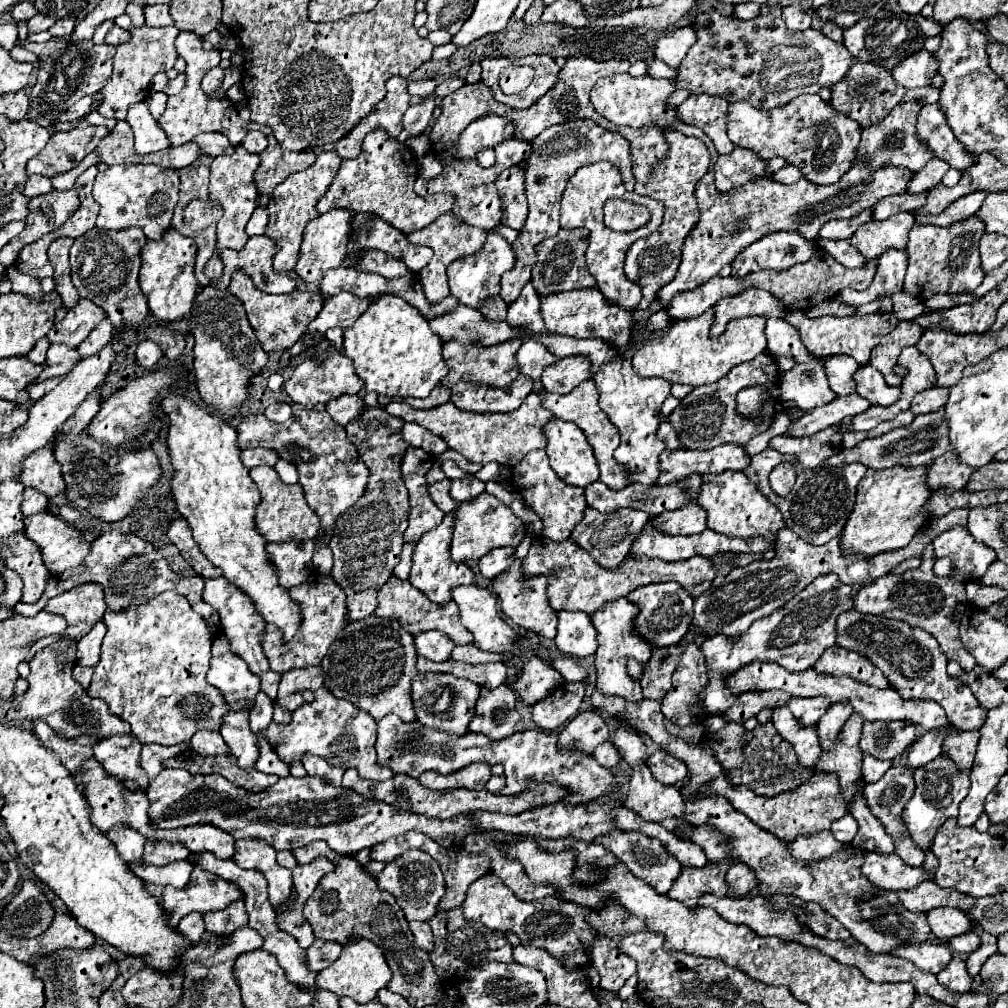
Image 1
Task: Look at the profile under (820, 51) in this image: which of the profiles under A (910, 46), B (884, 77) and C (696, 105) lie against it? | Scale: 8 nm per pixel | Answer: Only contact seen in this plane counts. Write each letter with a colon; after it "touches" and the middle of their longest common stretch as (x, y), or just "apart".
A: touches (848, 51)
B: touches (845, 76)
C: touches (711, 94)

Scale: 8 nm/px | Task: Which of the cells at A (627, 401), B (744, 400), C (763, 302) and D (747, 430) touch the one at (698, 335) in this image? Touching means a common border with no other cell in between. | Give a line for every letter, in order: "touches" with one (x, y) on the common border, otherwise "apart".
A: touches (647, 378)
B: apart
C: touches (728, 323)
D: touches (729, 370)

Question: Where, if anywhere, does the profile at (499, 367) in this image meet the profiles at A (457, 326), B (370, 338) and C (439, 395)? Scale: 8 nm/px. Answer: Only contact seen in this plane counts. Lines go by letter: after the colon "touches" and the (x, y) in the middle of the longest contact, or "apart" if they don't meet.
A: touches (481, 344)
B: touches (444, 362)
C: touches (443, 386)

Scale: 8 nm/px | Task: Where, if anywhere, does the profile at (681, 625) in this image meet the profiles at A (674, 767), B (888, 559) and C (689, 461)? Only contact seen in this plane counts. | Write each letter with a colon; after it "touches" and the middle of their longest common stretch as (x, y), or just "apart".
A: apart
B: touches (692, 615)
C: apart

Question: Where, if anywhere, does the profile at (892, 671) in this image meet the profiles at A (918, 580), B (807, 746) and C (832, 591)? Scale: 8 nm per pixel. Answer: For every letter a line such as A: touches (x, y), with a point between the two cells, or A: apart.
A: touches (909, 625)
B: apart
C: touches (835, 623)

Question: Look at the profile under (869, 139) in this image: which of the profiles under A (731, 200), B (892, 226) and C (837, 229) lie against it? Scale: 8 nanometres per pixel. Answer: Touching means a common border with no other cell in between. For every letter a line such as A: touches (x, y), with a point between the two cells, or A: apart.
A: touches (881, 167)
B: apart
C: apart

